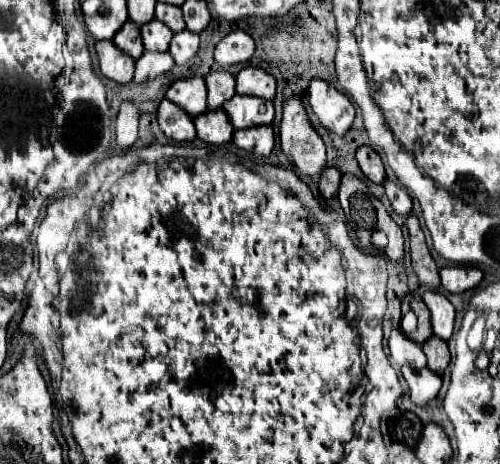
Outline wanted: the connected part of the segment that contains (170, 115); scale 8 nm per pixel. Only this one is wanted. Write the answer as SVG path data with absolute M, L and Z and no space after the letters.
M164 99L158 107L158 123L164 135L174 141L192 141L196 137L192 121L194 119L190 119L190 115L182 111L182 107L178 107L176 103L168 103L168 99Z

